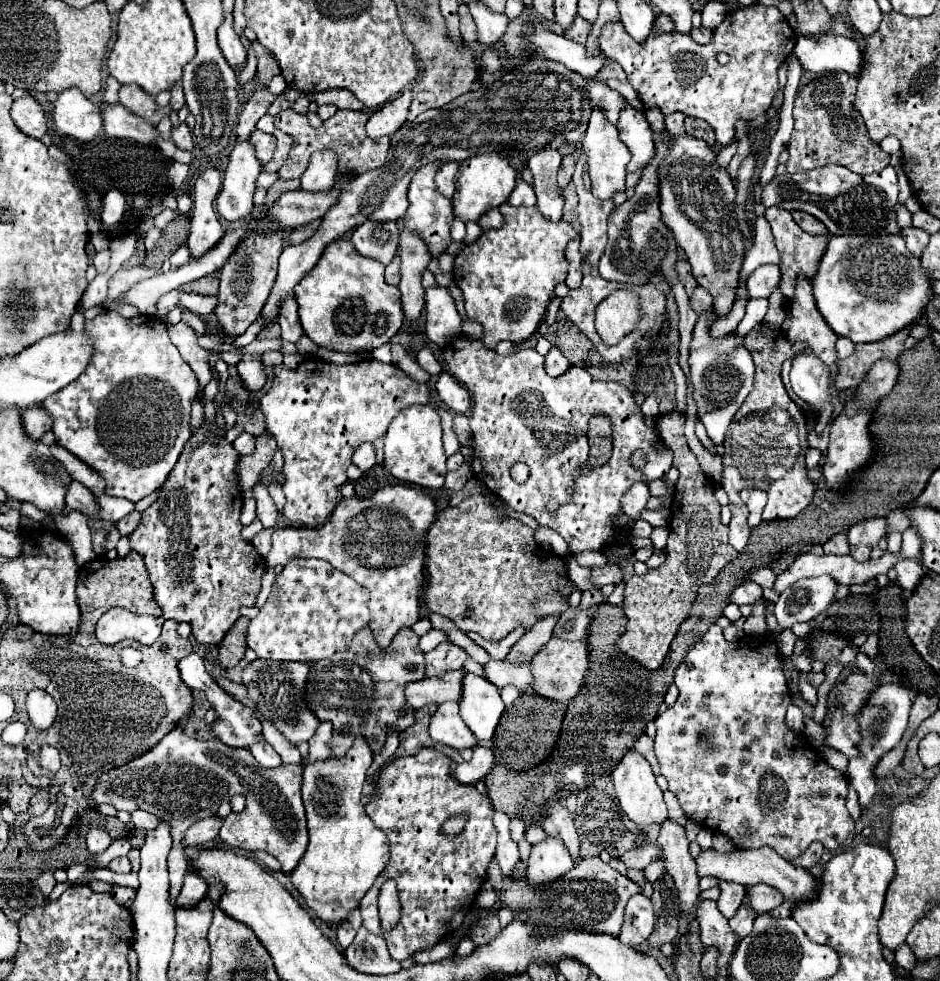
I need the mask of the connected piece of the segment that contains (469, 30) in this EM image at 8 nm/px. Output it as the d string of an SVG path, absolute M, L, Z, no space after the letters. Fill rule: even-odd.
M465 4L459 6L459 18L461 18L461 38L467 42L467 44L473 44L477 42L477 28L475 28L475 22L467 10Z

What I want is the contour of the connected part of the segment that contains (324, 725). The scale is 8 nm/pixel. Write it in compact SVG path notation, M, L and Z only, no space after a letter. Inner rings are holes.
M321 722L319 728L315 730L313 738L309 738L309 762L317 762L317 760L325 760L329 758L329 740L331 740L331 732L333 726L329 726L331 722Z

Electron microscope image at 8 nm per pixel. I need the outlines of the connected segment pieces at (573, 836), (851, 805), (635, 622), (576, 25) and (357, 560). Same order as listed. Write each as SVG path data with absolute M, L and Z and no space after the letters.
M557 802L557 804L549 806L549 808L555 810L555 812L545 818L545 822L543 822L541 828L547 834L551 834L551 836L559 836L561 842L565 844L565 848L569 850L573 862L577 864L581 860L581 842L579 842L575 826L573 826L573 818L571 818L569 810L561 802Z
M849 786L849 794L847 794L847 810L849 810L849 814L855 818L855 820L859 820L859 816L861 816L861 808L859 808L859 800L857 800L857 792Z
M675 410L657 420L657 432L665 440L665 446L673 450L673 466L679 470L665 550L683 556L667 556L659 568L649 570L645 576L634 575L625 582L623 610L629 622L625 634L615 642L617 654L613 654L613 670L633 670L633 666L661 670L679 624L689 616L699 586L711 584L721 568L737 556L735 548L727 542L727 526L719 518L719 502L713 496L713 484L709 484L709 478L703 474L695 454L687 446L683 424L685 418Z
M577 16L575 22L573 22L573 26L565 32L565 36L567 36L569 40L579 42L579 44L585 44L589 34L591 34L591 24L585 22L585 18L581 18L581 16Z
M403 484L385 486L369 498L349 498L349 500L343 498L323 526L317 526L317 528L285 526L285 528L273 530L273 536L271 536L273 546L265 560L269 566L285 566L285 562L291 558L321 558L321 560L327 560L337 570L351 576L353 580L357 580L361 586L365 586L371 592L369 628L375 636L375 642L381 648L387 648L393 636L403 626L411 626L413 622L421 618L419 598L421 598L421 590L425 582L425 572L423 572L425 536L433 520L435 520L435 502L425 490L403 486Z

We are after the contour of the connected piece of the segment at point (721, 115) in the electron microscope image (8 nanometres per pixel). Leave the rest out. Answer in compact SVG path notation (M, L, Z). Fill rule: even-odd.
M753 4L753 6L739 8L735 12L729 12L725 20L719 24L719 28L715 28L713 42L707 46L697 44L689 34L663 32L655 24L653 24L649 40L645 42L633 42L633 38L629 38L621 22L605 24L599 38L601 52L607 58L621 64L621 68L627 74L627 80L637 90L645 110L659 108L663 116L669 116L673 112L683 112L685 116L701 118L715 130L719 146L727 146L735 140L737 120L745 120L745 122L753 120L769 108L773 96L779 92L777 68L791 54L793 46L795 46L795 34L791 26L787 24L785 16L775 6L763 6L763 4ZM719 52L725 52L729 56L727 64L717 62Z

